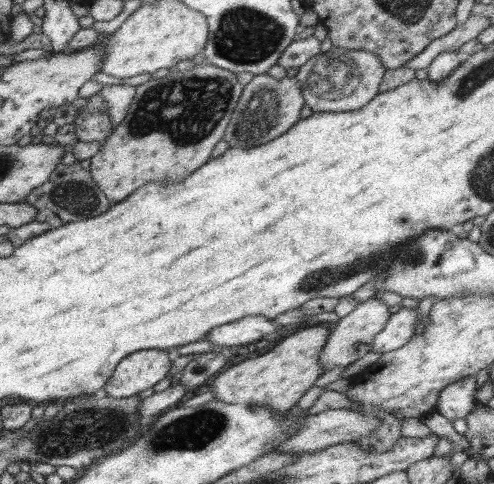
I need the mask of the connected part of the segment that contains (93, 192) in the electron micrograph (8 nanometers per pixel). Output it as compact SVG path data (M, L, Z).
M78 160L72 165L60 163L46 183L34 189L25 201L32 208L36 208L34 221L44 222L50 229L57 229L67 222L90 220L108 212L112 206L110 200L92 180L91 173L81 167Z

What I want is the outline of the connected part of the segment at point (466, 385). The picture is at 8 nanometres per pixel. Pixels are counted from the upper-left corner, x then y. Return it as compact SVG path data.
M475 376L461 378L439 392L434 409L450 421L465 419L473 411L476 390Z

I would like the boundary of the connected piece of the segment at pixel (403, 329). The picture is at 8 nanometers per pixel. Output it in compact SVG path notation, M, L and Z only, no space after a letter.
M403 308L388 318L386 326L374 337L374 352L390 352L402 348L413 336L417 327L418 310Z

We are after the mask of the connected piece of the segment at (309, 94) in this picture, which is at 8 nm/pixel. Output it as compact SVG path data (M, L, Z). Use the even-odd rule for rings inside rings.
M333 47L299 66L295 79L299 82L305 103L314 113L344 112L369 104L379 93L384 73L385 68L376 53L366 49Z

